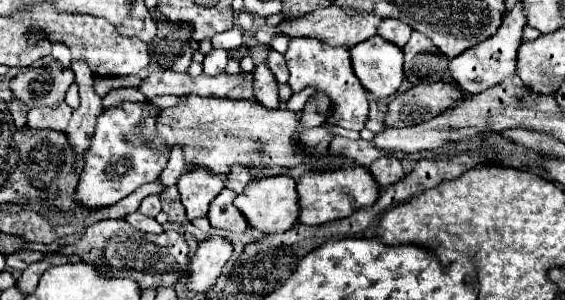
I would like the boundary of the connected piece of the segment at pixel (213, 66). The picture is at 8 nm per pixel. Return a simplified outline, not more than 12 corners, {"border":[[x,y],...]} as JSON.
{"border":[[213,49],[203,61],[205,75],[225,71],[229,53]]}

